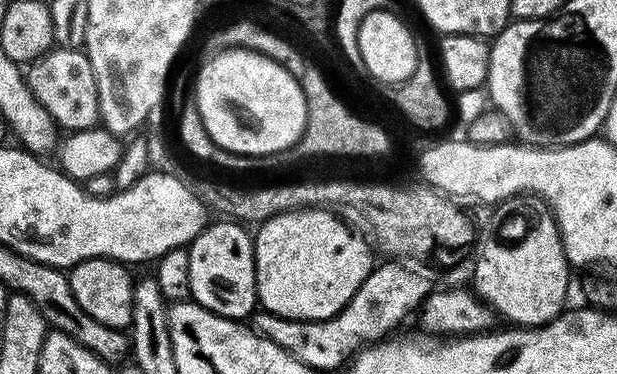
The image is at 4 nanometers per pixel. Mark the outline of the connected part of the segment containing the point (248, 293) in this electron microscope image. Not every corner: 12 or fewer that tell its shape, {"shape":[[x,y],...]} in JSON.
{"shape":[[225,218],[189,244],[194,303],[245,321],[258,304],[254,241]]}

